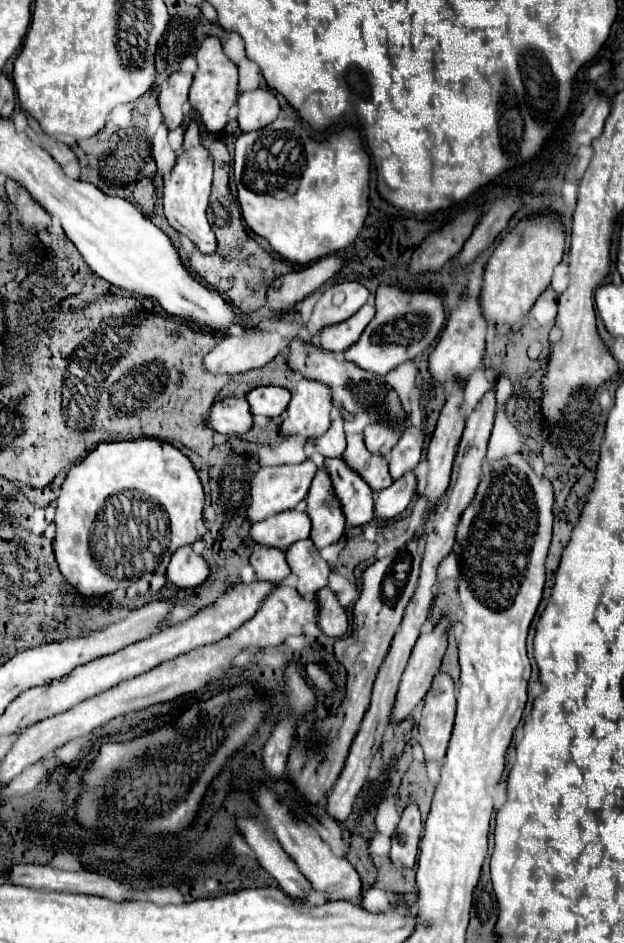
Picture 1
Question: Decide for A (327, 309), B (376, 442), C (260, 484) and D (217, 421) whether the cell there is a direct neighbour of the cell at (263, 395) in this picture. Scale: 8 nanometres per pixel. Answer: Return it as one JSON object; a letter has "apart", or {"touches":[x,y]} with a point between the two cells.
{"A":"apart","B":"apart","C":"apart","D":{"touches":[250,406]}}

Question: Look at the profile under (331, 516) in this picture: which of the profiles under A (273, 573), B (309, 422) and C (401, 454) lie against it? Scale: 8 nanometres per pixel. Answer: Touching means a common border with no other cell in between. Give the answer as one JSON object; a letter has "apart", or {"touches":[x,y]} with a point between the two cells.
{"A":"apart","B":"apart","C":"apart"}

